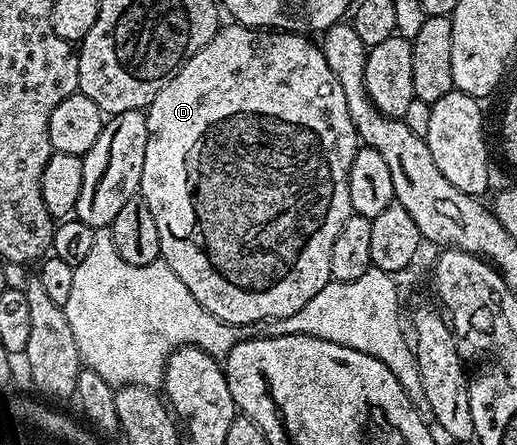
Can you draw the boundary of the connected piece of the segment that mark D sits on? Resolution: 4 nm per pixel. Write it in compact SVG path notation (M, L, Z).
M234 21L228 24L228 27L227 24L220 26L203 48L183 63L178 73L145 108L149 137L145 141L145 165L141 170L138 194L153 212L153 221L157 221L162 262L168 263L173 273L185 281L185 289L189 289L189 293L193 293L213 317L226 323L250 325L265 319L284 319L297 313L305 301L317 297L317 293L331 282L333 243L353 214L349 201L349 169L353 157L359 152L361 140L349 117L349 105L345 105L341 81L333 77L333 69L329 69L329 61L325 61L323 48L318 42L310 43L306 34L294 31L242 27Z

